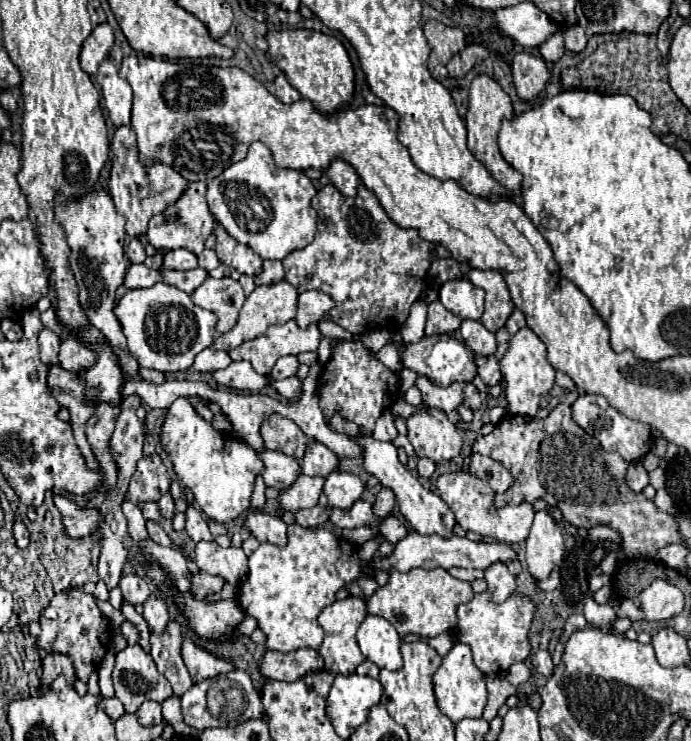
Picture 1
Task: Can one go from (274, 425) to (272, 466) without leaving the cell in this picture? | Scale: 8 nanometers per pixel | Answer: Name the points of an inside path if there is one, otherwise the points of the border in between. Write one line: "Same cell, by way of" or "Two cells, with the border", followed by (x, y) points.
Two cells, with the border (265, 448), (283, 452), (283, 454), (295, 457), (299, 461)

